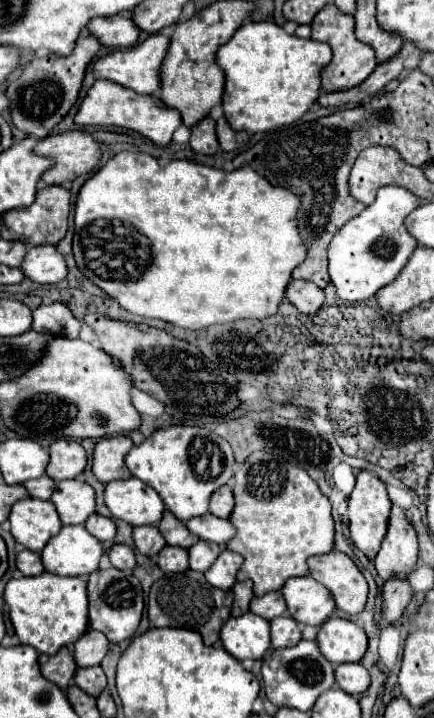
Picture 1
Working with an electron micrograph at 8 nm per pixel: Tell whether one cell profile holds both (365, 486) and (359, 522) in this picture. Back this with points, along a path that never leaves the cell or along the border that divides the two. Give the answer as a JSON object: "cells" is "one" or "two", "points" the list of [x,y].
{"cells":"one","points":[[357,503]]}

